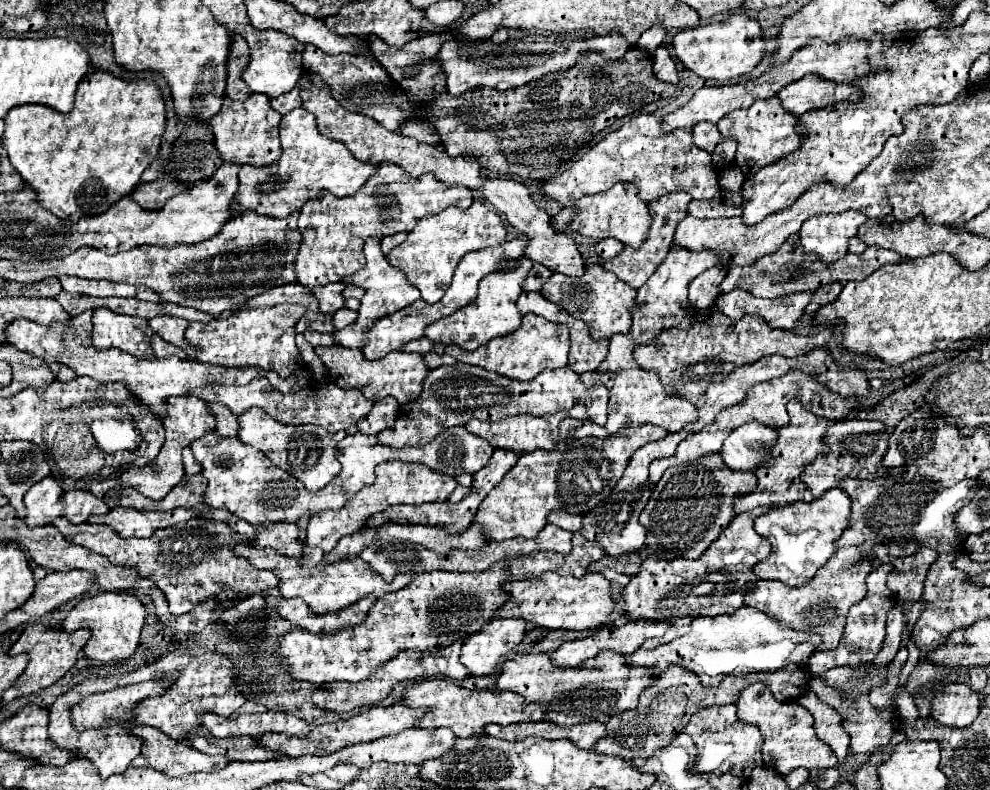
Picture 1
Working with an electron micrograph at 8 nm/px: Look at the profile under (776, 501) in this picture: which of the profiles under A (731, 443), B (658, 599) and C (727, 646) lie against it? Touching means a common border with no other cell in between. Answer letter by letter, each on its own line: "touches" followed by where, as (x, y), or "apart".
A: touches (768, 451)
B: touches (741, 514)
C: apart

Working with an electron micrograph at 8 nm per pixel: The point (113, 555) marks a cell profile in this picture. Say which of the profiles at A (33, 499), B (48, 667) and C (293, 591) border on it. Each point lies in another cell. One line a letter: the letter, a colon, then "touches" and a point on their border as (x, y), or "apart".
A: touches (69, 520)
B: apart
C: touches (241, 556)

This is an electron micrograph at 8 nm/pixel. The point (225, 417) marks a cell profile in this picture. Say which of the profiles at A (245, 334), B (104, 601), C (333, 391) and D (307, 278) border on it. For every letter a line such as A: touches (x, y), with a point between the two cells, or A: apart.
A: apart
B: apart
C: touches (223, 406)
D: apart

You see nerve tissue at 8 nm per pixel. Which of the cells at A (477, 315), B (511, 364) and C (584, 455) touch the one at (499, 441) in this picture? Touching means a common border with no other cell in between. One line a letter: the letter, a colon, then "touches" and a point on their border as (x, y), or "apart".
A: apart
B: apart
C: touches (541, 450)

